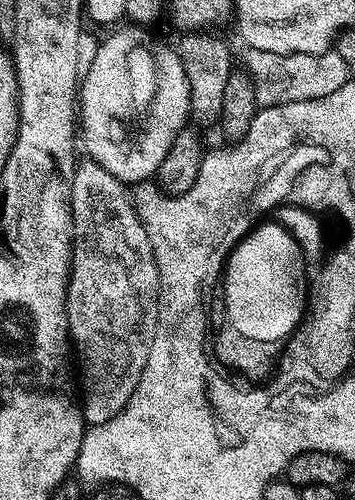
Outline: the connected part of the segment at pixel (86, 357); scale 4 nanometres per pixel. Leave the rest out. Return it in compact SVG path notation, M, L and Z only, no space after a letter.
M92 161L78 162L73 169L71 181L71 217L73 218L73 258L69 260L69 284L67 285L67 325L69 326L69 338L72 350L75 352L75 363L81 366L81 387L79 383L79 406L81 415L85 418L89 427L102 427L107 421L111 421L131 401L131 393L135 393L135 385L139 385L139 377L143 377L143 369L147 365L147 353L151 353L151 341L155 337L155 329L159 321L159 297L161 296L161 278L159 267L153 256L151 241L147 237L147 229L143 221L137 215L133 204L130 188L122 183L107 169L103 169Z

